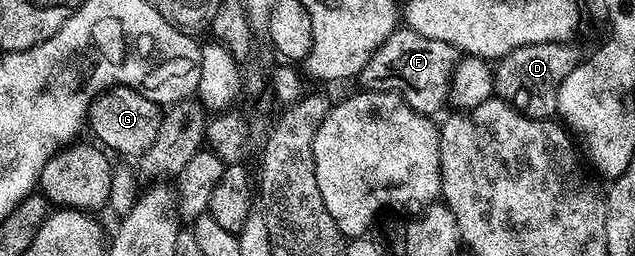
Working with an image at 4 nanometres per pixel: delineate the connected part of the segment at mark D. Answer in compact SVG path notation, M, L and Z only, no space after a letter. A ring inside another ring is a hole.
M575 42L526 44L504 56L494 67L494 95L534 120L554 117L559 110L557 94L561 82L565 82L565 78L569 78L571 71L584 59L585 52Z

